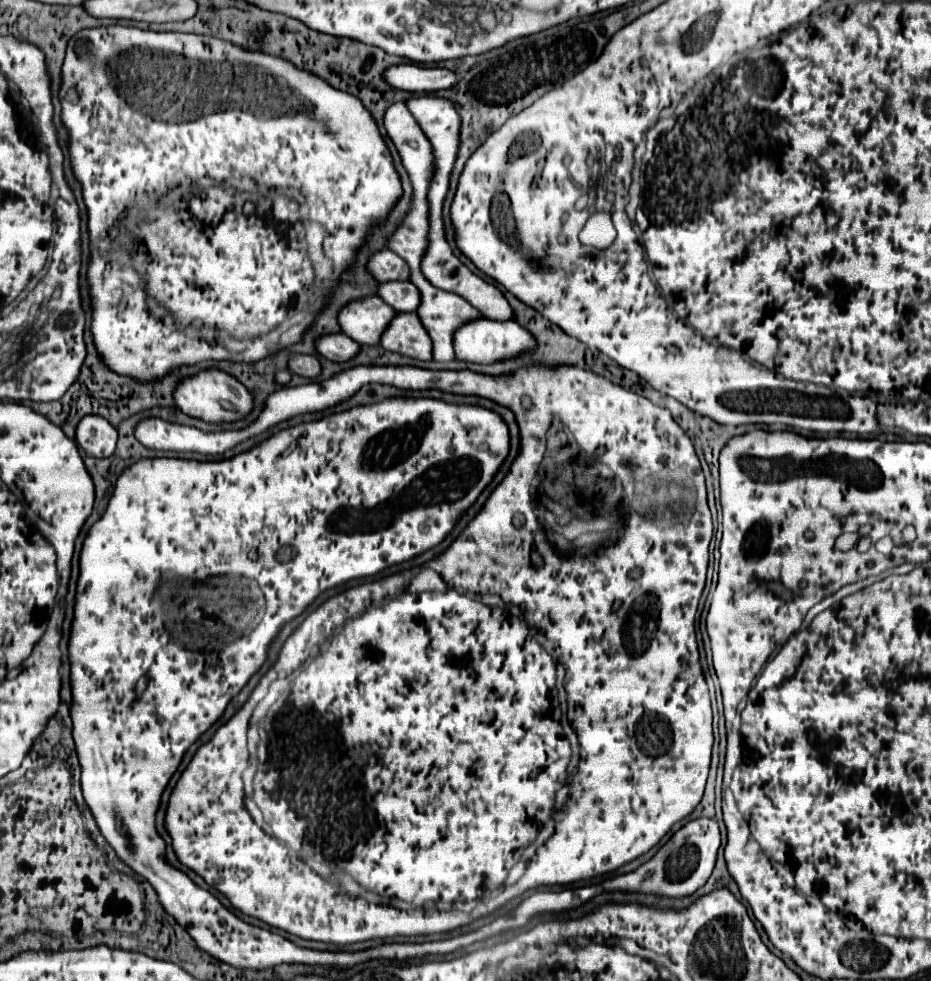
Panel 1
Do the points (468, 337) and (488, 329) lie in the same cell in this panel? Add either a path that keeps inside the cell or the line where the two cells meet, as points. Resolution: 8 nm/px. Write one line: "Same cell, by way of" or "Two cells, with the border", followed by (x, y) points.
Same cell, by way of (471, 344)

